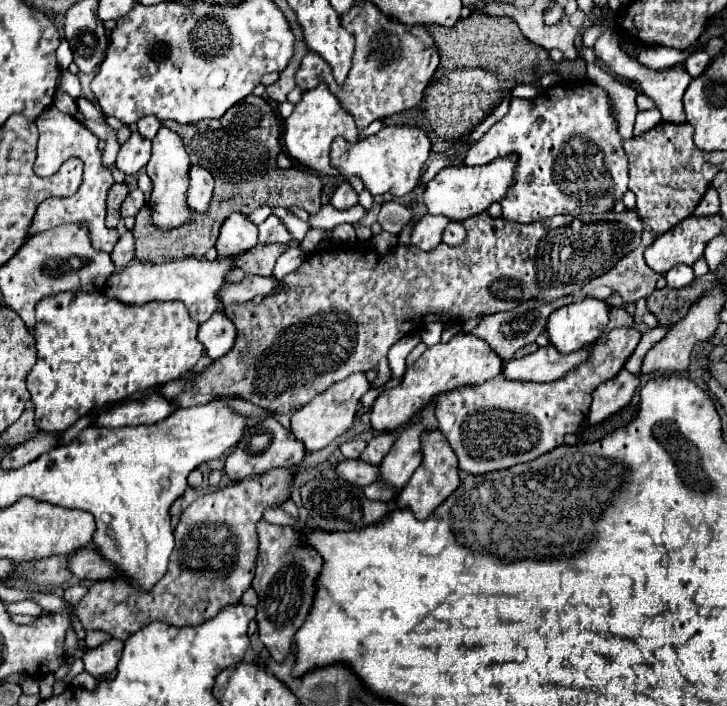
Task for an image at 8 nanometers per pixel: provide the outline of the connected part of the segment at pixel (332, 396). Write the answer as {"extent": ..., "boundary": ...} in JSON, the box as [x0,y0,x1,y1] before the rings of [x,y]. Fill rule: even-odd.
{"extent":[290,372,370,452],"boundary":[[[362,372],[352,374],[346,380],[332,384],[326,392],[318,394],[316,398],[312,398],[312,402],[308,402],[306,406],[302,406],[300,410],[296,410],[292,414],[292,418],[290,418],[292,434],[296,436],[296,440],[304,442],[308,452],[314,452],[314,450],[320,450],[320,448],[328,446],[334,438],[338,438],[340,434],[344,434],[352,426],[354,414],[356,414],[358,404],[360,404],[360,396],[368,388],[370,388],[370,384],[366,380],[366,374],[362,374]]]}

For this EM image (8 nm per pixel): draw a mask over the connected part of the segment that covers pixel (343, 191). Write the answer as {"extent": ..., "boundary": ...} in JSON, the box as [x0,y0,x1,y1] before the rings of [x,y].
{"extent":[330,182,358,210],"boundary":[[[342,182],[342,184],[336,188],[336,192],[332,194],[330,204],[332,204],[336,210],[352,208],[352,206],[358,204],[358,194],[354,192],[354,188],[352,188],[348,182]]]}

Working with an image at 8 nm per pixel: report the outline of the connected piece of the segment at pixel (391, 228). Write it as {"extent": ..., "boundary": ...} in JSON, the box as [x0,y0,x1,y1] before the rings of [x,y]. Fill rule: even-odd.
{"extent":[378,200,414,234],"boundary":[[[392,200],[392,202],[382,204],[382,210],[378,214],[378,222],[386,232],[400,234],[400,230],[412,220],[412,216],[414,216],[414,212],[410,206],[404,206],[404,204]]]}

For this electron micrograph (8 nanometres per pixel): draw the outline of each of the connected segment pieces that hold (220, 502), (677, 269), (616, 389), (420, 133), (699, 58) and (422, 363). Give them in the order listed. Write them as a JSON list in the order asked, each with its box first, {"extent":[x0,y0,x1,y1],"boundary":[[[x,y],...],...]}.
[{"extent":[70,468,292,642],"boundary":[[[276,468],[200,496],[182,512],[174,530],[176,546],[170,554],[168,570],[150,594],[136,594],[124,580],[94,582],[80,602],[70,604],[72,614],[80,618],[86,630],[104,630],[124,642],[154,620],[172,626],[194,626],[214,618],[222,608],[238,604],[254,578],[256,524],[264,510],[290,498],[292,482],[290,470]]]},{"extent":[666,266,694,288],"boundary":[[[674,266],[666,274],[666,280],[668,280],[670,288],[684,288],[694,280],[694,270],[692,270],[692,266]]]},{"extent":[586,368,640,424],"boundary":[[[622,368],[618,372],[618,376],[614,376],[612,380],[608,380],[604,384],[600,384],[594,390],[592,406],[586,414],[588,422],[590,424],[600,424],[610,414],[624,408],[632,400],[632,394],[638,386],[640,386],[640,376],[630,374],[626,368]]]},{"extent":[330,126,430,198],"boundary":[[[386,126],[378,134],[366,140],[358,140],[356,144],[346,142],[344,138],[336,138],[332,142],[332,152],[330,152],[332,166],[338,168],[344,180],[356,176],[364,182],[366,190],[372,196],[382,196],[390,192],[396,198],[406,196],[418,186],[428,156],[430,156],[430,138],[426,136],[424,130],[410,126]]]},{"extent":[684,52,710,78],"boundary":[[[696,52],[696,54],[692,54],[688,60],[686,60],[686,64],[684,64],[684,68],[686,68],[686,72],[692,76],[692,78],[698,78],[700,74],[704,74],[704,70],[708,68],[708,64],[710,64],[710,56],[708,56],[708,52]]]},{"extent":[370,332,502,432],"boundary":[[[460,332],[450,342],[446,344],[440,342],[428,348],[412,366],[405,370],[404,378],[396,388],[388,388],[380,392],[370,412],[370,424],[378,432],[392,432],[398,426],[406,424],[432,398],[456,388],[488,382],[496,378],[500,370],[502,370],[502,360],[496,354],[492,354],[492,348],[484,340],[476,338],[474,334]]]}]

